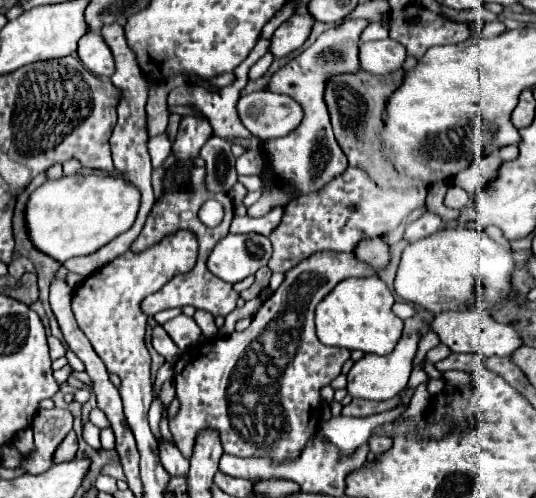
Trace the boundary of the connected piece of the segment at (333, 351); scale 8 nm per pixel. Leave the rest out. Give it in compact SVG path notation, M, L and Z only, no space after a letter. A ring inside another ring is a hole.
M318 252L318 256L310 256L308 260L302 260L302 264L298 264L298 268L292 268L288 274L286 274L286 280L282 282L282 286L272 292L272 296L268 296L268 300L262 304L262 308L258 310L258 314L252 318L252 324L248 326L248 330L244 332L234 332L230 334L228 338L216 338L214 342L212 340L206 340L198 346L194 346L192 352L182 352L182 356L178 358L178 362L174 364L174 386L176 386L176 396L180 398L180 412L176 418L170 418L170 432L174 436L174 442L176 446L180 448L180 452L190 460L192 458L192 440L196 440L196 436L202 432L202 430L216 430L220 434L220 442L222 442L222 448L226 454L234 454L234 456L240 456L240 458L270 458L274 460L276 464L282 464L284 460L294 460L296 456L302 454L306 442L310 438L314 438L314 434L318 432L318 424L320 424L320 388L328 386L342 370L344 362L350 358L350 352L346 348L332 348L332 346L324 346L320 344L320 340L316 338L316 330L314 330L314 308L318 306L318 302L322 302L338 282L346 280L346 278L364 278L364 276L374 276L374 268L362 260L358 260L354 256L354 252ZM234 366L266 366L262 368L258 374L256 374L256 380L254 384L246 386L242 392L230 392L230 372L234 370Z

